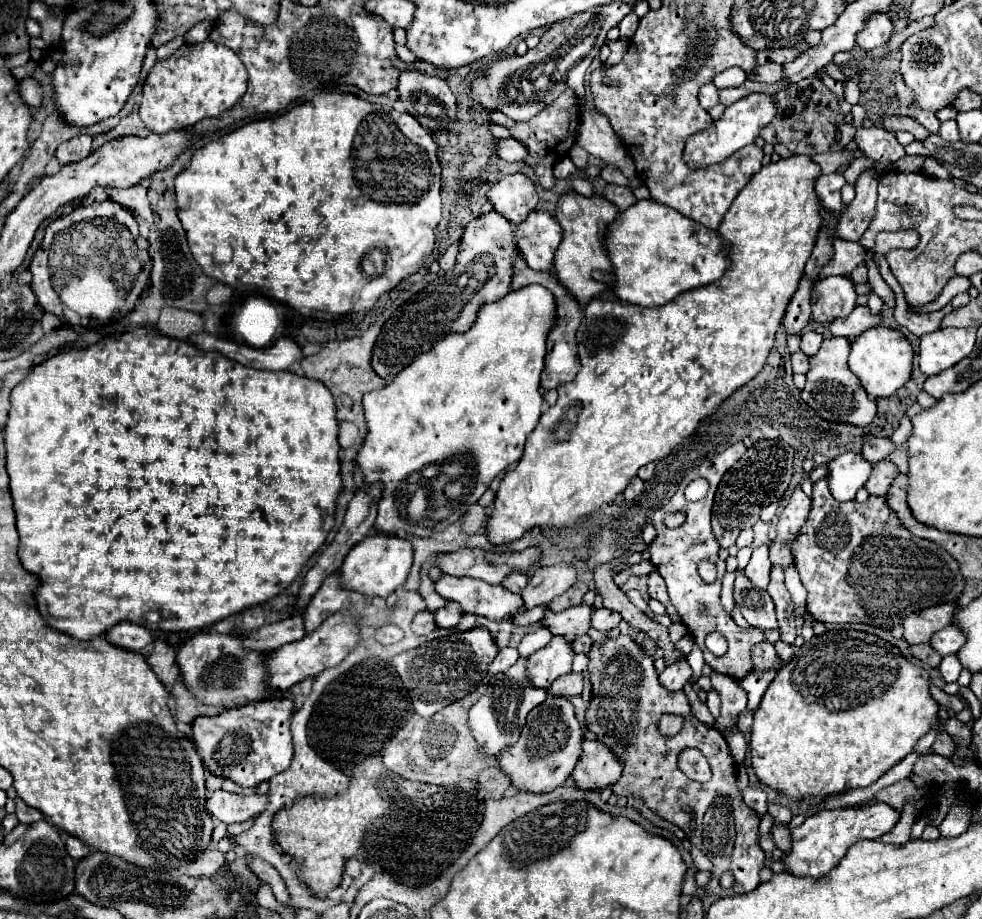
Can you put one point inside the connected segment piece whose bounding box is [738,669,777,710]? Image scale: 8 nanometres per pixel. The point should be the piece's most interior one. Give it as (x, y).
(755, 684)

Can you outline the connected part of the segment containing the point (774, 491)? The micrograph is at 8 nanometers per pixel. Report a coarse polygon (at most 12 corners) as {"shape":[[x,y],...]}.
{"shape":[[760,439],[718,485],[722,549],[784,495],[794,449]]}

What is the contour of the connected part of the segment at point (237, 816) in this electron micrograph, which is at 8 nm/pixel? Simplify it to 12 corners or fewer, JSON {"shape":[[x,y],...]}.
{"shape":[[224,789],[208,795],[214,819],[240,823],[268,807],[268,795]]}

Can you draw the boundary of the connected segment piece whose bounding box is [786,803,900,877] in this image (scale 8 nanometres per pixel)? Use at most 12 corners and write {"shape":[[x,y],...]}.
{"shape":[[886,803],[822,809],[792,831],[786,869],[822,877],[900,821]]}

